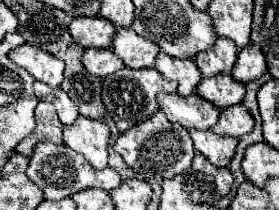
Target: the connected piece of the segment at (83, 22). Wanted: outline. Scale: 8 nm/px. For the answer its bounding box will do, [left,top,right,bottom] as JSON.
[69,17,117,49]

